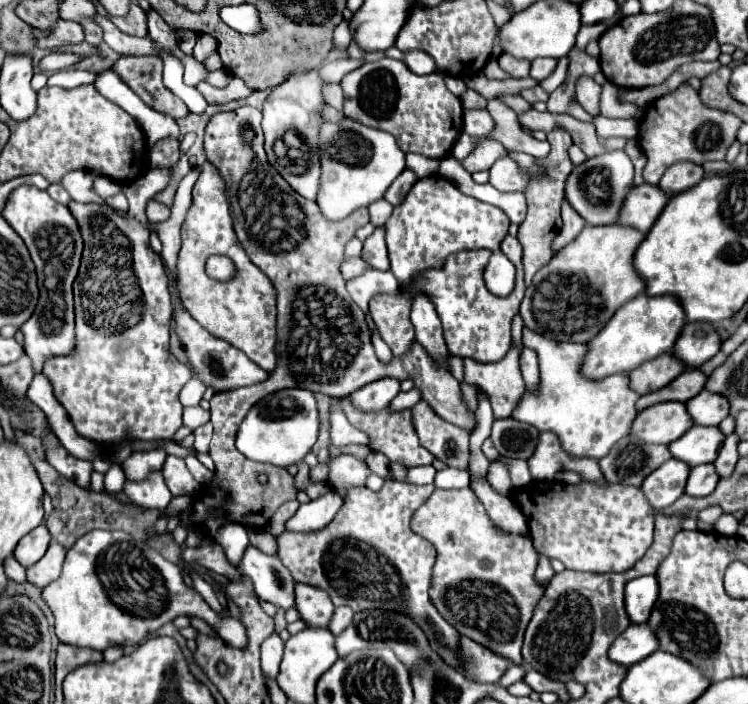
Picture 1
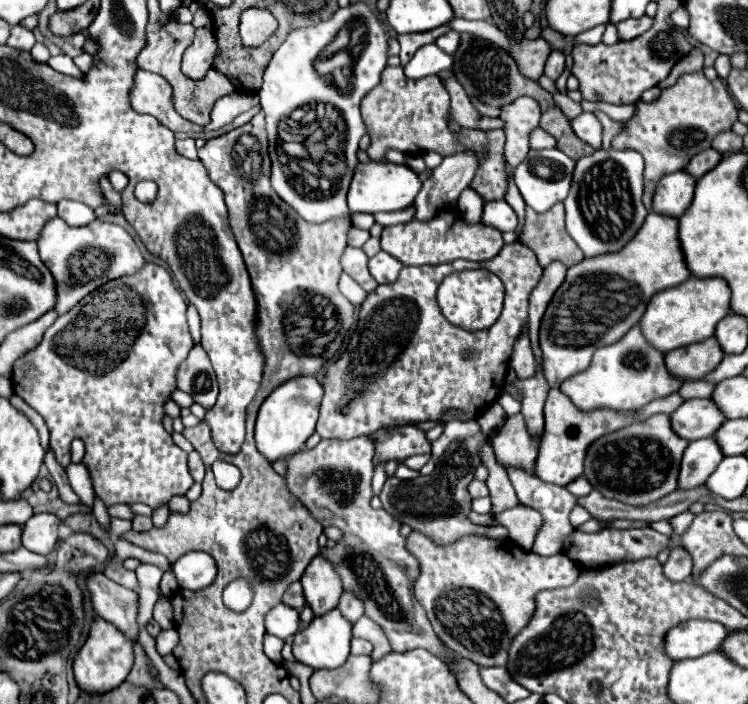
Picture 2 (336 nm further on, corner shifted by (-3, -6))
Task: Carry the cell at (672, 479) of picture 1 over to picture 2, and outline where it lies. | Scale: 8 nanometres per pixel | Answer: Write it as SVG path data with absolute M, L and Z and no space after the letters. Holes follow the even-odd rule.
M714 438L690 442L684 452L680 476L678 476L678 490L692 490L706 482L706 478L714 472L714 468L722 460L722 452Z

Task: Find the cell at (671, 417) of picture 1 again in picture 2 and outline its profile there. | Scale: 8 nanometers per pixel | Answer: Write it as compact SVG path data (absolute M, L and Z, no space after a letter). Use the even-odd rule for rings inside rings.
M694 398L678 406L678 410L672 412L670 422L674 434L692 442L710 438L718 430L718 426L706 426L706 424L722 424L724 416L722 412L718 412L718 406L710 398L704 400Z

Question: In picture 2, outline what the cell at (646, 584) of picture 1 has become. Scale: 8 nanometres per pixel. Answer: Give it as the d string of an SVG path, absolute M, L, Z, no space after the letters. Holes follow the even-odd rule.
M674 546L668 562L664 564L664 576L670 582L682 582L682 580L690 578L690 572L692 572L690 556L686 556L686 552L682 552L682 548Z

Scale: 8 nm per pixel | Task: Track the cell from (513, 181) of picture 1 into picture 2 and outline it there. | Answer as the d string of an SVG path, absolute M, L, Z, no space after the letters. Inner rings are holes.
M552 148L552 150L530 150L526 160L514 168L514 180L516 180L516 186L518 186L524 202L530 208L534 208L536 212L546 212L556 202L562 202L566 198L568 188L570 188L574 164L576 164L574 160L566 158L556 148Z

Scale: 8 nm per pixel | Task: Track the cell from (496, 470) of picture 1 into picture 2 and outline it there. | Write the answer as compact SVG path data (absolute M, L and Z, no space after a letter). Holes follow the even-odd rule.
M560 388L548 390L548 398L544 404L544 418L546 418L546 436L540 444L540 454L534 466L534 474L542 482L550 482L558 486L566 486L572 478L582 476L582 466L584 466L582 462L594 440L598 440L604 434L610 434L610 432L616 432L620 428L640 422L636 412L618 412L610 408L582 412L572 404L570 398L566 398L560 392Z

